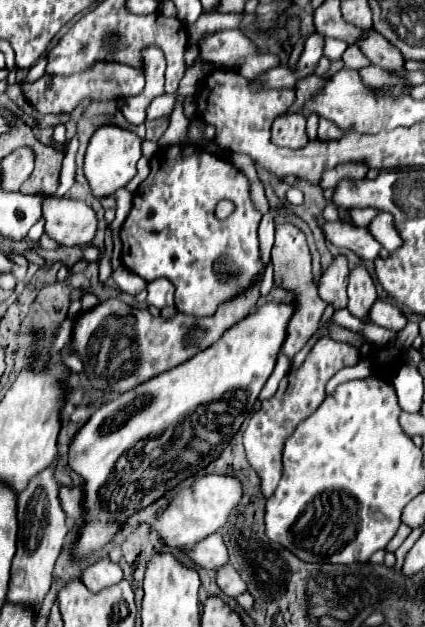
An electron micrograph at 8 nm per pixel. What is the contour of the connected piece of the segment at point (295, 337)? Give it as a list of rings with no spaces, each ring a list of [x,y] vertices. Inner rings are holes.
[[[284,223],[284,225],[276,227],[276,241],[274,241],[274,247],[272,247],[272,263],[274,263],[274,283],[278,287],[294,293],[296,313],[292,315],[292,321],[288,325],[288,337],[282,345],[282,353],[288,359],[292,359],[308,343],[308,339],[318,331],[318,321],[320,321],[320,317],[326,309],[324,301],[320,301],[316,285],[312,283],[310,251],[308,251],[308,245],[306,245],[306,237],[292,223]]]

